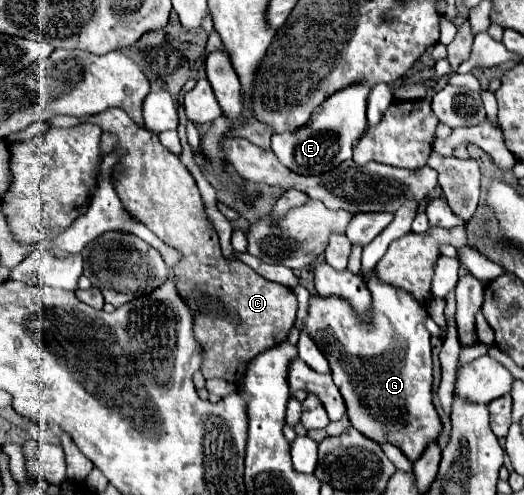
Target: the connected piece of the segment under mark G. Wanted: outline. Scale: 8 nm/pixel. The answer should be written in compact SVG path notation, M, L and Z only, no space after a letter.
M376 270L368 272L364 276L364 282L372 294L370 314L358 314L344 298L338 296L310 296L308 316L304 318L302 328L310 334L310 338L330 362L330 374L346 400L352 426L366 434L366 438L370 440L376 440L380 444L394 444L408 456L408 460L414 462L420 458L428 442L438 440L442 428L432 404L432 352L430 334L424 326L428 318L426 306L406 290L382 282L376 276Z

